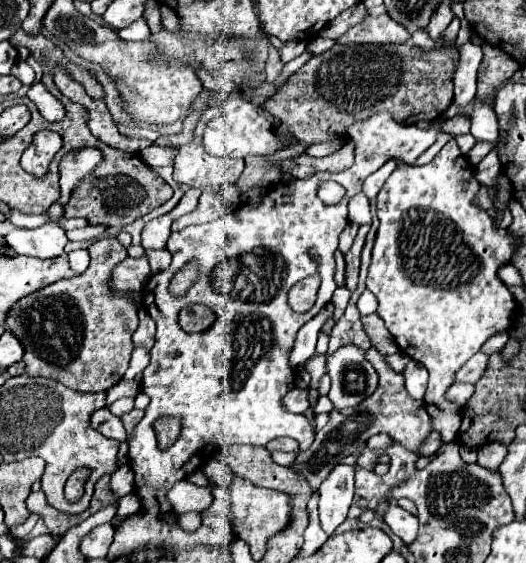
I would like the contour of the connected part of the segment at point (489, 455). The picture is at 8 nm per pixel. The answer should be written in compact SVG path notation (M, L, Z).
M494 443L494 445L484 445L482 449L478 449L478 465L486 467L486 469L498 469L500 463L506 457L506 447Z

